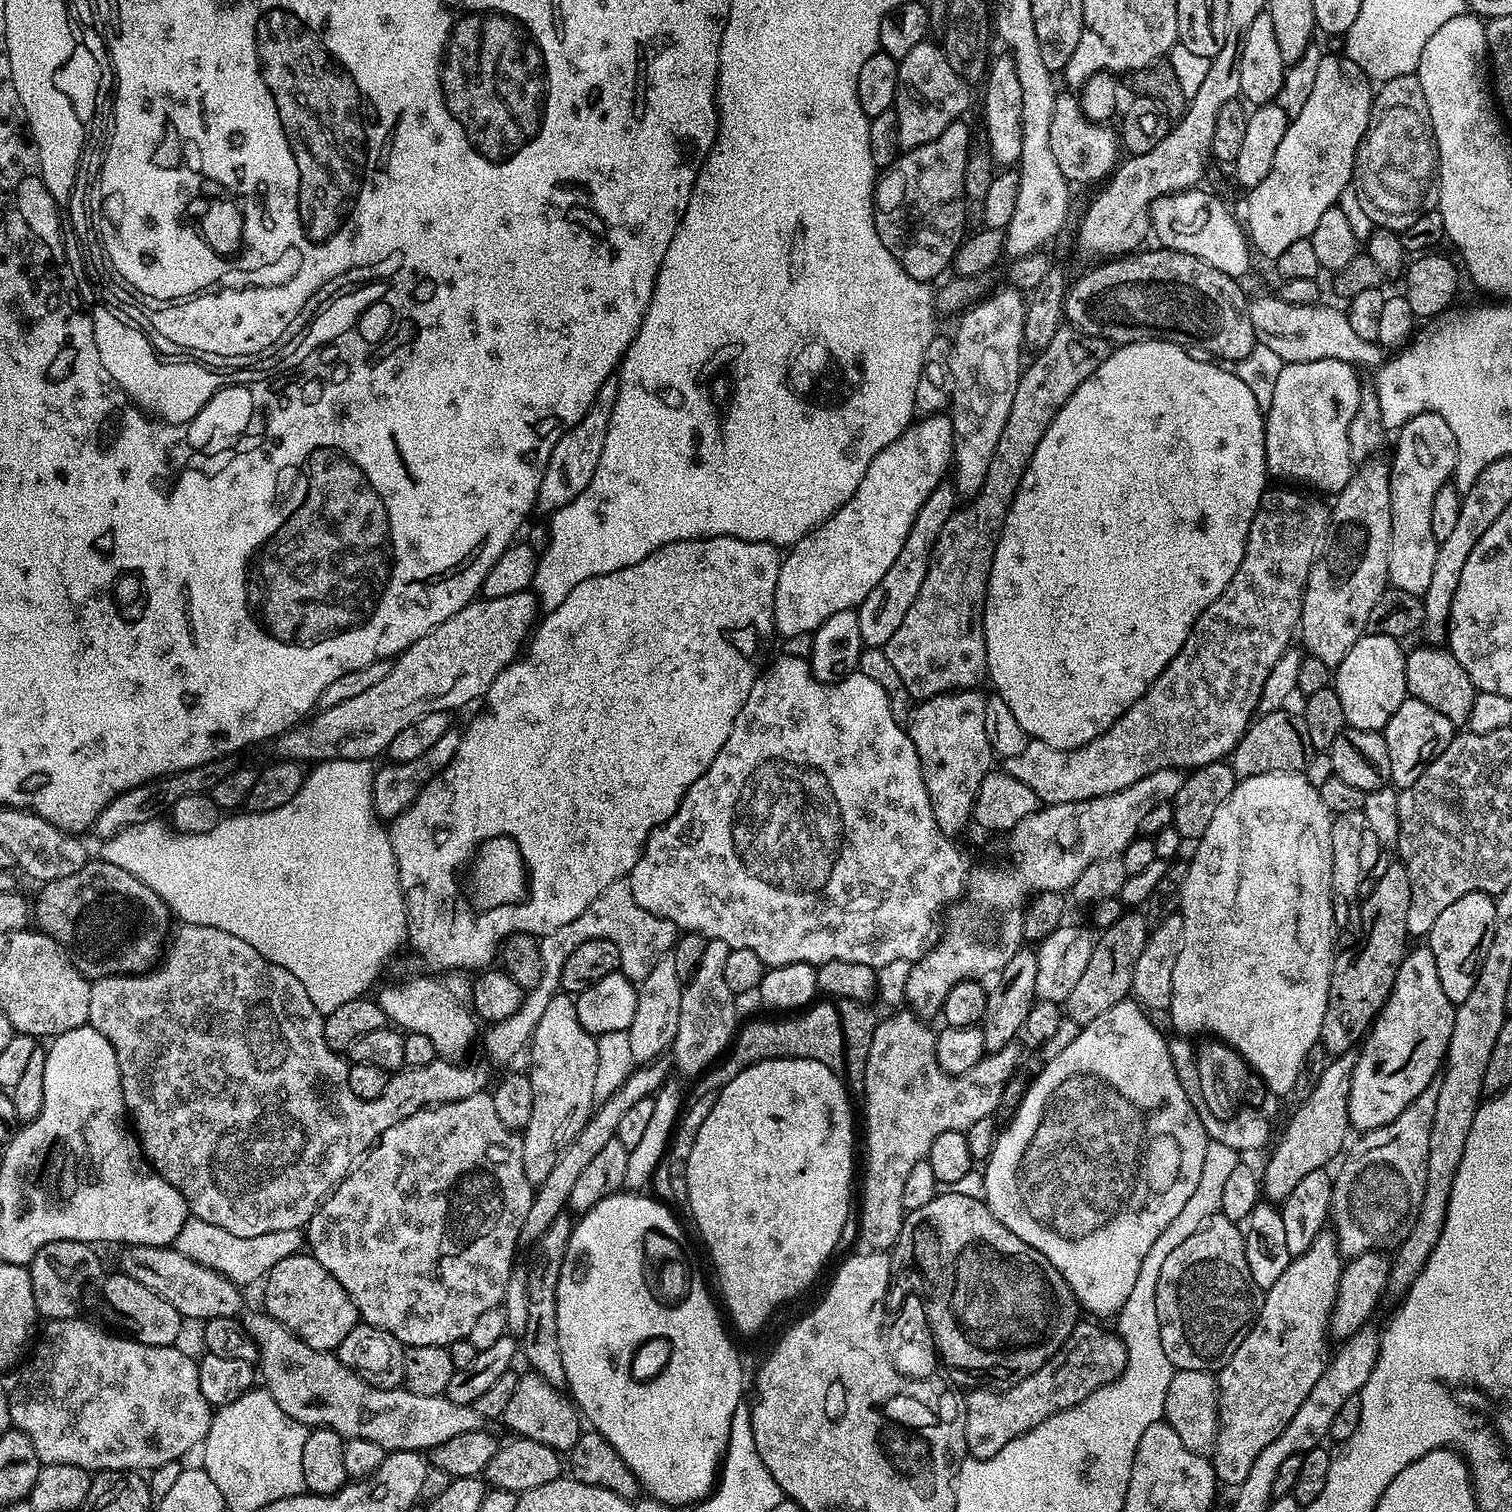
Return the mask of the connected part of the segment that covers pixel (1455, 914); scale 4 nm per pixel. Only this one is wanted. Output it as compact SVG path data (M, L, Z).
M1486 892L1466 894L1434 918L1434 926L1426 937L1426 947L1434 954L1438 983L1452 1004L1466 1002L1466 997L1474 991L1474 982L1478 982L1482 962L1486 962L1486 953L1490 951L1490 942L1494 942L1495 929L1496 901Z

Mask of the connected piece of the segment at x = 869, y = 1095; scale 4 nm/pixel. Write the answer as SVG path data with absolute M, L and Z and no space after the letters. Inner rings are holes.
M903 1010L904 1012L896 1012L893 1016L888 1016L879 1021L874 1030L874 1042L870 1042L870 1058L866 1058L866 1082L862 1099L864 1099L864 1136L868 1139L868 1157L864 1160L864 1197L859 1197L858 1208L860 1204L860 1236L865 1240L867 1247L872 1250L891 1250L896 1244L898 1234L904 1225L905 1210L902 1206L902 1189L906 1183L906 1177L909 1176L914 1162L925 1159L927 1157L930 1146L934 1142L934 1138L938 1138L938 1134L946 1134L946 1130L954 1130L955 1132L967 1132L970 1126L974 1126L974 1122L980 1121L982 1118L992 1116L995 1108L999 1106L1000 1099L1004 1096L1004 1091L1008 1088L1008 1083L1012 1080L1012 1075L1016 1072L1016 1067L1020 1064L1020 1043L1019 1039L1010 1041L1006 1046L1002 1046L1002 1050L987 1053L978 1062L978 1066L970 1066L970 1070L966 1070L966 1074L946 1074L946 1070L942 1070L942 1066L938 1066L938 1054L936 1053L936 1032L928 1029L923 1019L917 1016L911 1010Z

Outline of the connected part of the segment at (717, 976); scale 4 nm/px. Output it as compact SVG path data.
M710 940L698 970L683 985L681 994L681 1013L678 1019L678 1032L670 1047L674 1068L684 1076L699 1077L708 1071L717 1060L727 1053L737 1031L737 997L726 986L722 968L729 954L729 947L721 940Z

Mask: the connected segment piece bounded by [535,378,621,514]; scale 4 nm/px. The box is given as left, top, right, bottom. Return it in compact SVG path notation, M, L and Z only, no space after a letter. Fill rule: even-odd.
M613 378L602 382L602 390L594 398L590 410L586 410L584 417L579 420L554 446L550 454L550 462L546 462L544 477L536 495L535 511L551 514L558 512L562 506L572 504L582 490L591 488L590 478L594 478L594 470L598 470L598 458L602 458L602 450L608 441L610 418L616 410L616 403L620 397L621 381Z

